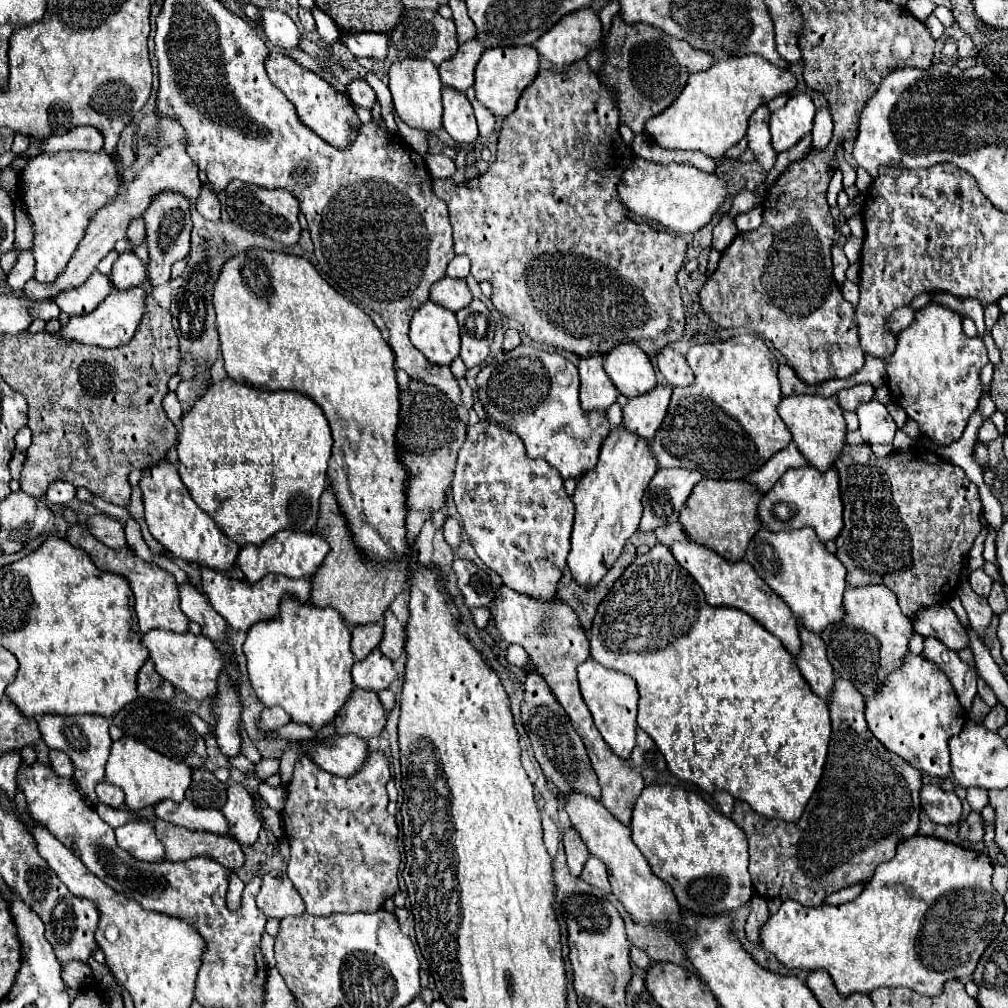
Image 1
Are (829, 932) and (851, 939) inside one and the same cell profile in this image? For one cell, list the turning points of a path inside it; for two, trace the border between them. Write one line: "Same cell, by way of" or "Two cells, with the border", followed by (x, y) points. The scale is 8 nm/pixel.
Same cell, by way of (840, 936)

